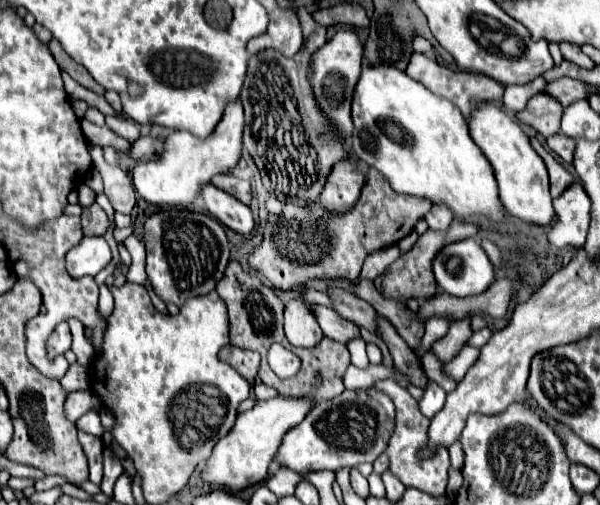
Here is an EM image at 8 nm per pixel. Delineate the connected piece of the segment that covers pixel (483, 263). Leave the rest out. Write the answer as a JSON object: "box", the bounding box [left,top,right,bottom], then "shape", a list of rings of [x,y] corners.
{"box":[432,238,494,298],"shape":[[[466,238],[466,240],[448,244],[446,248],[442,248],[442,252],[438,252],[438,256],[434,256],[432,260],[432,272],[434,272],[436,284],[440,286],[440,290],[448,292],[450,296],[458,296],[458,298],[482,294],[494,282],[494,268],[486,252],[474,238]]]}

